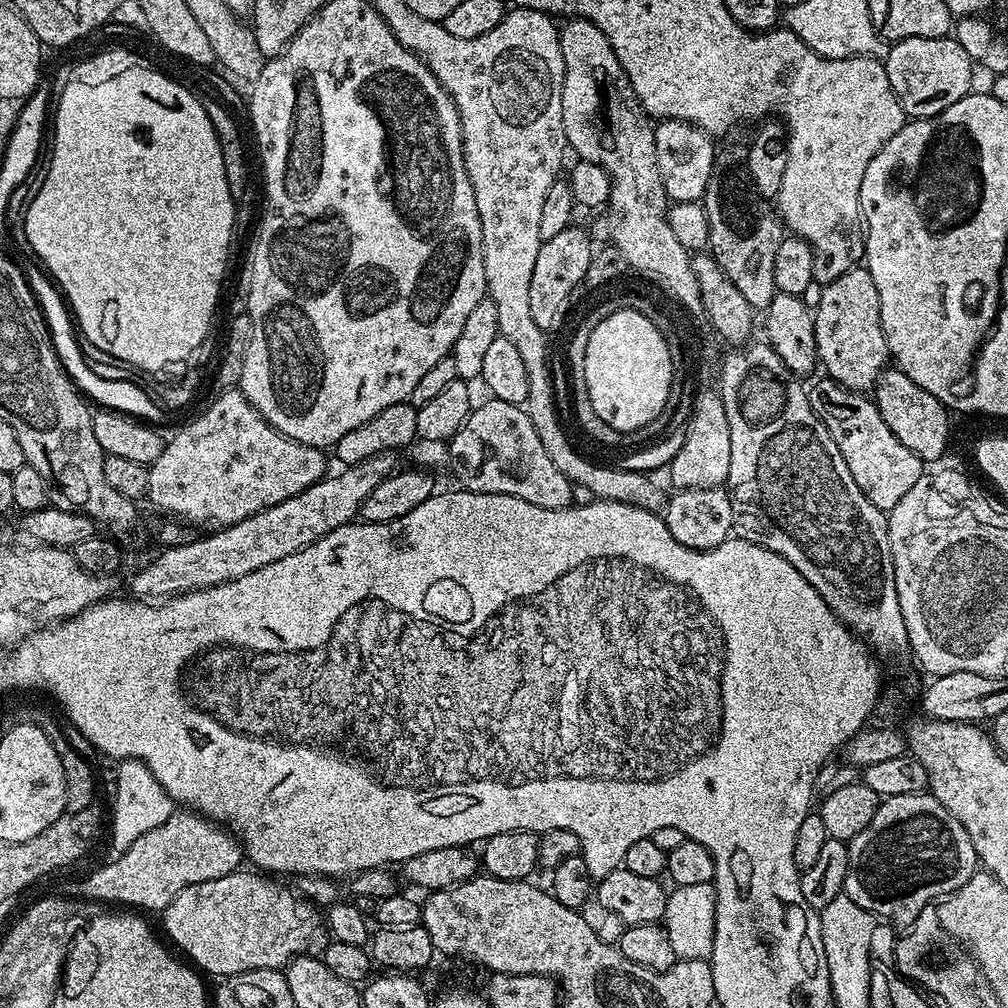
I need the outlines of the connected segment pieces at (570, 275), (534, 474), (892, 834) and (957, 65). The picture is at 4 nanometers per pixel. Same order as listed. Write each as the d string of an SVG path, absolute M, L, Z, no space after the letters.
M570 226L555 238L543 241L538 258L534 261L534 274L530 277L530 318L534 318L534 322L546 334L552 334L563 322L564 311L568 308L568 295L583 285L594 253L591 238L576 227Z
M488 398L485 404L477 403L472 412L462 422L458 434L447 441L446 449L452 455L452 472L460 479L459 487L469 492L482 494L510 494L530 502L530 506L542 506L542 510L562 510L573 507L572 481L554 466L550 454L542 447L542 438L538 438L538 430L534 430L534 422L530 422L527 411L519 404L502 402Z
M915 792L881 799L870 826L855 838L847 841L848 873L844 883L843 895L850 897L862 910L873 912L885 922L893 920L896 924L907 926L915 924L920 915L927 910L928 904L937 902L950 895L954 890L966 886L978 870L976 851L970 842L970 834L931 794Z
M951 35L895 41L882 63L886 78L890 78L890 90L894 90L905 117L912 120L925 120L927 116L942 114L942 110L954 106L954 102L969 95L974 88L974 61Z

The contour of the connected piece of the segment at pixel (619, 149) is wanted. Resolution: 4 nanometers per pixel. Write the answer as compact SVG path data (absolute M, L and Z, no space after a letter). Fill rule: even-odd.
M572 18L568 25L560 28L560 45L564 59L564 81L562 82L562 126L566 130L568 148L576 151L579 159L594 162L602 166L612 178L612 193L607 207L612 208L612 238L610 244L621 251L627 267L644 280L657 284L672 300L677 300L679 307L699 313L700 287L698 278L694 278L692 256L687 248L678 242L674 230L670 230L668 210L670 201L662 186L662 174L658 174L658 154L654 150L653 117L644 111L626 78L626 70L618 62L606 34L594 26L594 22Z

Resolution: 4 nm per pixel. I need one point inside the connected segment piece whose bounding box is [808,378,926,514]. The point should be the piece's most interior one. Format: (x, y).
(885, 471)

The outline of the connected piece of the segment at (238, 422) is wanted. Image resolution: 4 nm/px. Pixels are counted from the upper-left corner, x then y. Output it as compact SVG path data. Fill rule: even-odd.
M239 387L231 388L228 392L217 395L213 400L213 404L201 416L194 417L185 428L178 429L173 434L172 440L170 436L170 439L164 445L162 454L158 454L156 461L149 467L147 503L150 502L154 507L161 508L162 511L168 512L164 514L191 526L193 529L196 527L200 528L196 530L215 530L217 528L228 528L231 524L242 522L246 518L258 514L262 509L274 506L278 502L286 502L286 498L294 498L294 494L302 494L302 490L306 490L311 484L317 484L317 482L324 479L329 471L328 460L324 457L327 455L314 446L306 446L302 442L294 442L288 436L281 434L277 428L270 426L266 422L266 418L262 418L258 414L258 410L254 410L254 406L250 406L250 402L240 393Z

